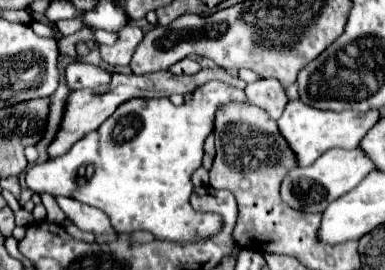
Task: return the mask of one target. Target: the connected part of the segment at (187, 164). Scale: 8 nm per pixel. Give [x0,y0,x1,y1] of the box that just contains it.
[27,82,247,242]

